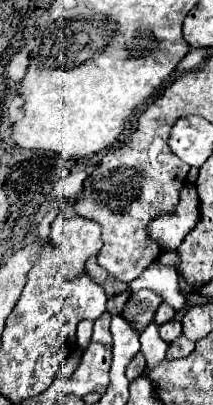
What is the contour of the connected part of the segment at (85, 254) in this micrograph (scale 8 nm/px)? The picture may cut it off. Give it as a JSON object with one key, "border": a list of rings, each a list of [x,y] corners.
{"border":[[[61,213],[51,224],[49,239],[61,249],[61,261],[55,275],[75,277],[85,271],[85,261],[101,249],[101,227],[85,217],[62,219]]]}

